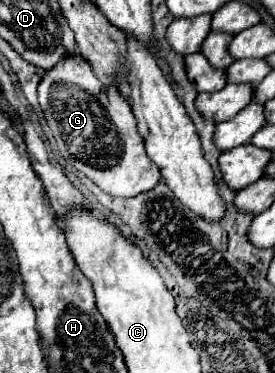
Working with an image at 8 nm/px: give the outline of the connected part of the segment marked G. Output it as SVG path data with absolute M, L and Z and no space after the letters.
M64 55L64 59L56 63L56 67L48 69L38 85L38 101L54 133L62 159L74 169L82 171L86 177L90 177L102 191L116 197L134 197L142 191L152 189L160 181L160 169L146 155L144 141L136 131L136 119L132 115L130 103L126 101L126 97L120 95L120 91L114 85L104 87L100 79L96 79L92 65L84 57Z

